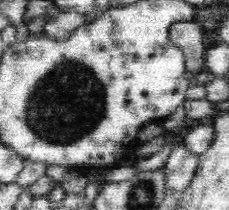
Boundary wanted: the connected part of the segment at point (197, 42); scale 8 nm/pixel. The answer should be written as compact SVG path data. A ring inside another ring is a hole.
M174 22L170 26L170 41L186 56L186 71L192 74L205 71L205 46L198 22Z

